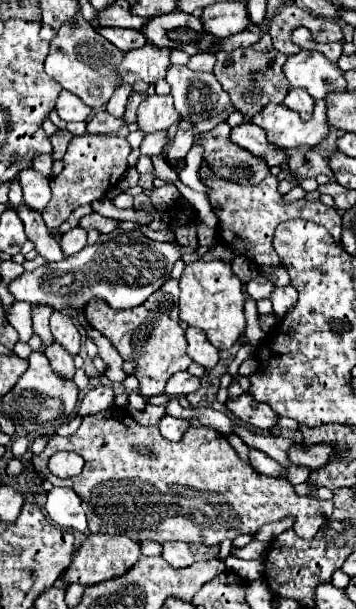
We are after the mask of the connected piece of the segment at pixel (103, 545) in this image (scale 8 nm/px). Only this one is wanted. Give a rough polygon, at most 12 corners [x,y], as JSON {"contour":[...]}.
{"contour":[[90,534],[62,574],[64,584],[98,584],[140,558],[128,536]]}

